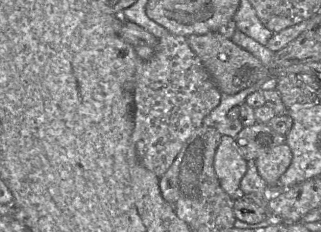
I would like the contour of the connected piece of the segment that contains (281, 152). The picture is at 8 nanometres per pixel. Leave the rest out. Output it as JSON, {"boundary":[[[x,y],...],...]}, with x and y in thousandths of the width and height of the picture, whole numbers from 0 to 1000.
{"boundary":[[[888,612],[807,672],[794,690],[794,711],[829,793],[838,806],[857,806],[900,724],[907,694],[910,651]]]}

